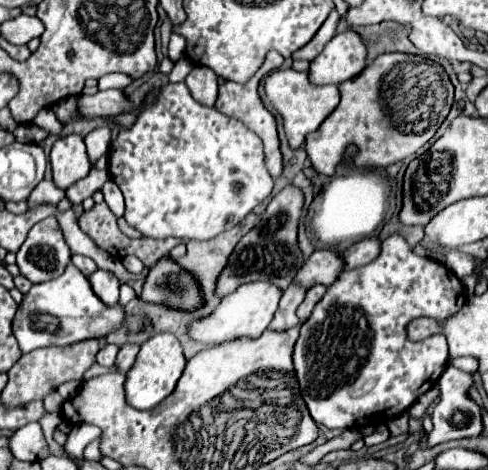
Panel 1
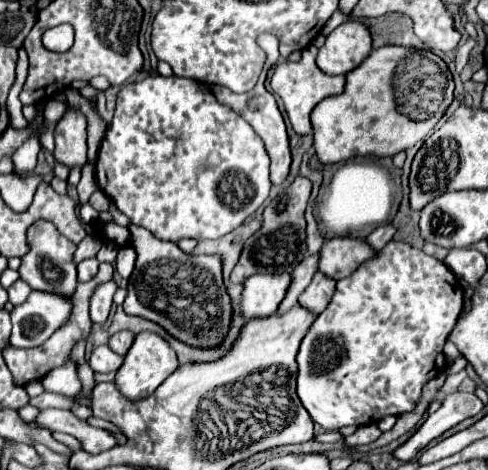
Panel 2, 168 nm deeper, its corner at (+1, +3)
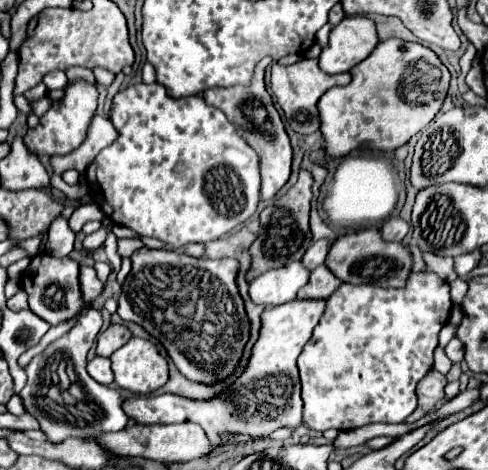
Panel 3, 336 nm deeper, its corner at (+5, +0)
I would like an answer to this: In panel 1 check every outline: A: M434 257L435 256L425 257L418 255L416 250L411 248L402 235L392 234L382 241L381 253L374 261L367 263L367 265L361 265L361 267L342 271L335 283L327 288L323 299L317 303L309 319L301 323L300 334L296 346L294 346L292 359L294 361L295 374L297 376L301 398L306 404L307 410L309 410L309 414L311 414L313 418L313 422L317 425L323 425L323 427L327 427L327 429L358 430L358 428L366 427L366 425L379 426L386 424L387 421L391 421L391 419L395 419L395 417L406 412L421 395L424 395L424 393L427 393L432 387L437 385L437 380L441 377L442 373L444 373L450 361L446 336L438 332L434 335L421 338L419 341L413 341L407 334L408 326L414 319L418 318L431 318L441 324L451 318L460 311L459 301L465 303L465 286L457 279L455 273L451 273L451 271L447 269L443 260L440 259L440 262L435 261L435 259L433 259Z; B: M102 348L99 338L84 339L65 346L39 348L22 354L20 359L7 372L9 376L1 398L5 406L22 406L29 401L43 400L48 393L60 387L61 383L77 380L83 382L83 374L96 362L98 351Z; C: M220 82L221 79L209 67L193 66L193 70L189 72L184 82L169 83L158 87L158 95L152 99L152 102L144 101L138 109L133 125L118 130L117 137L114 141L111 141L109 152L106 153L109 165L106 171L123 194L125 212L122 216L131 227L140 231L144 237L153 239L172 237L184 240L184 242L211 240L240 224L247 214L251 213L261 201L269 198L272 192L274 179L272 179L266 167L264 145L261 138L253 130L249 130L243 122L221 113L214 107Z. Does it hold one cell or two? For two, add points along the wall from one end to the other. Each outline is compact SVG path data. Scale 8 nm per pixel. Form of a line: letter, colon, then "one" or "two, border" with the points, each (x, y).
A: one
B: one
C: two, border (184, 82), (190, 94), (197, 101), (213, 106)

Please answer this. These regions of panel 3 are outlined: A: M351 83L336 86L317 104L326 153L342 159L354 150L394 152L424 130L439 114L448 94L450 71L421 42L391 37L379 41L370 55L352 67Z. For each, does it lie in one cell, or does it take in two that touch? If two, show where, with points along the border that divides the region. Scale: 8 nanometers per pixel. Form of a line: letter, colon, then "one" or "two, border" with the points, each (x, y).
A: one

